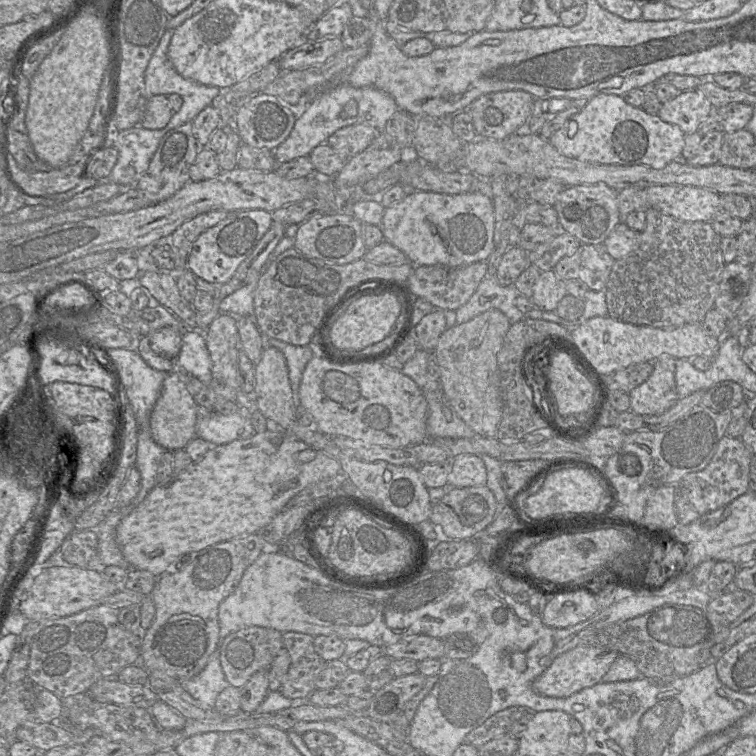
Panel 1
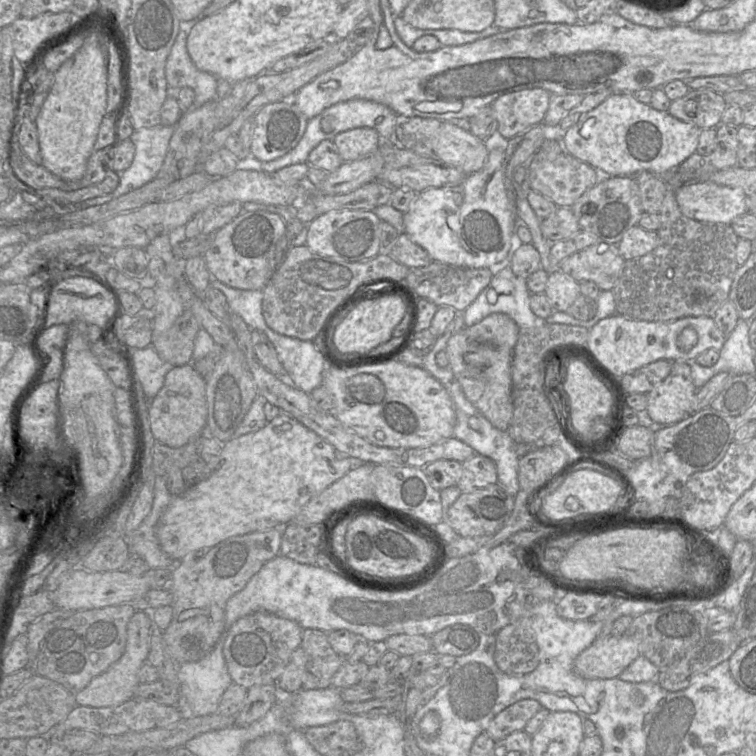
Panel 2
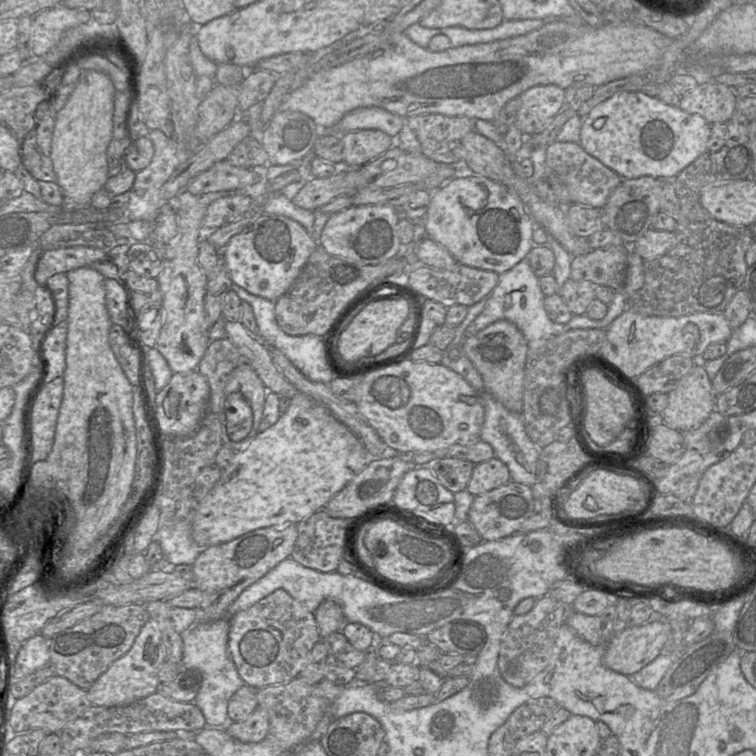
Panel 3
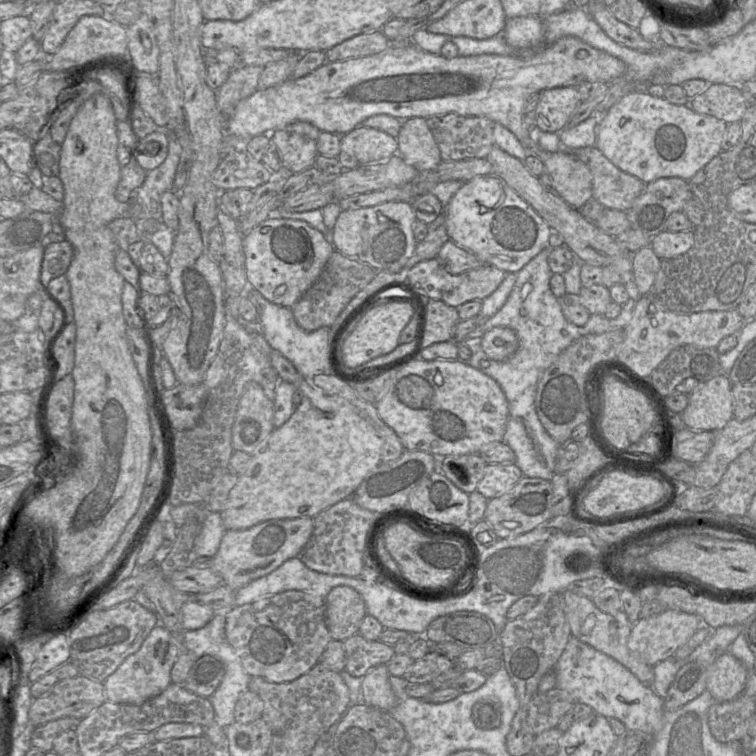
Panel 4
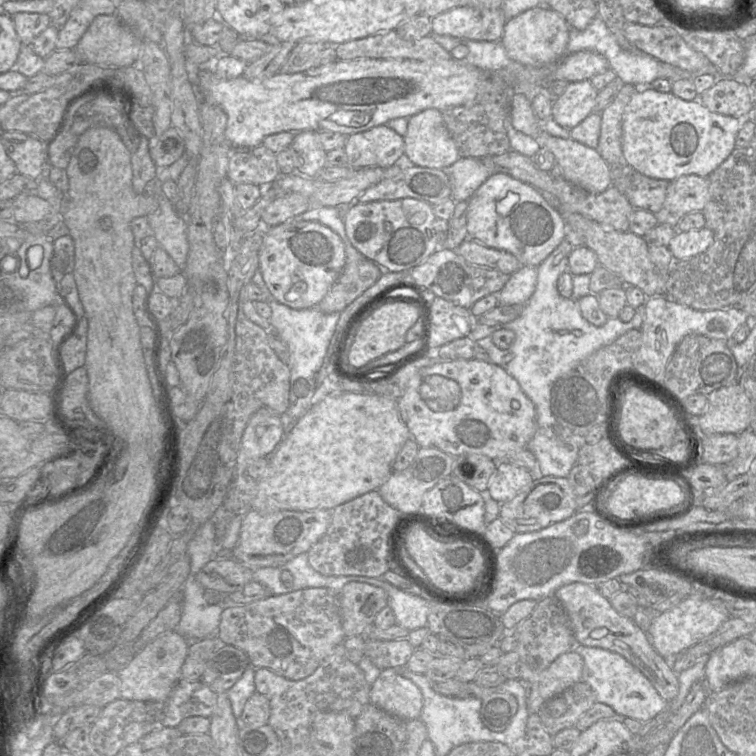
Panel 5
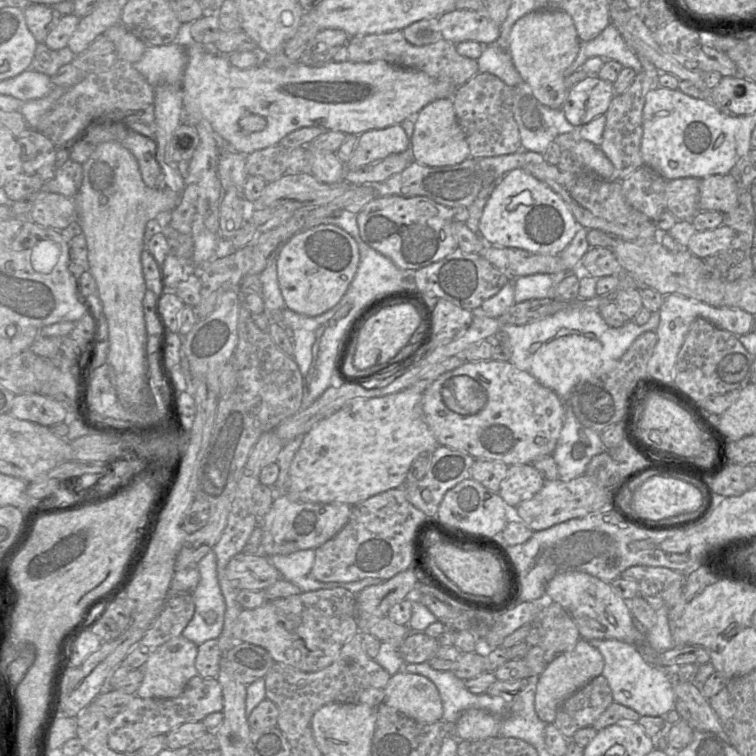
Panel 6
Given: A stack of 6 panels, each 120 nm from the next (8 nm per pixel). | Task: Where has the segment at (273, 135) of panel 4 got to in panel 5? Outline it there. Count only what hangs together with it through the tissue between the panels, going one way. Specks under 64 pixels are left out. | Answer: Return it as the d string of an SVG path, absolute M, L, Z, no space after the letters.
M314 131L295 133L290 147L298 155L298 174L316 178L318 173L328 165L326 159L327 152L318 144Z

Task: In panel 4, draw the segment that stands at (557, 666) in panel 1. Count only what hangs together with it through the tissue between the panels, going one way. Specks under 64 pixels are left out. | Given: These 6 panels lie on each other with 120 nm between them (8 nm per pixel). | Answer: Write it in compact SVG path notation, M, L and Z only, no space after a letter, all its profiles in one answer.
M666 609L663 613L648 618L640 618L632 627L628 639L629 649L636 653L646 664L655 664L673 657L703 625L702 620L693 614Z

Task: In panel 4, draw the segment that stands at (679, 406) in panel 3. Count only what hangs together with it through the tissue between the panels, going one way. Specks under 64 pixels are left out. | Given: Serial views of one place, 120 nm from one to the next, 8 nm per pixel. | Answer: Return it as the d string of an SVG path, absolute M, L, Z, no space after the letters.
M721 374L688 394L688 405L680 413L690 430L714 432L733 419L732 384Z

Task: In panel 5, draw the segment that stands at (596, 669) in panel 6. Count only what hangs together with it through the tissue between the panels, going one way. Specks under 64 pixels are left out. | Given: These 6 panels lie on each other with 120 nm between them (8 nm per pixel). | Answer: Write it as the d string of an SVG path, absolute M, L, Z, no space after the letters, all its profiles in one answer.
M575 651L562 654L553 661L538 679L528 686L529 713L537 714L546 701L582 681L583 666L582 657Z

